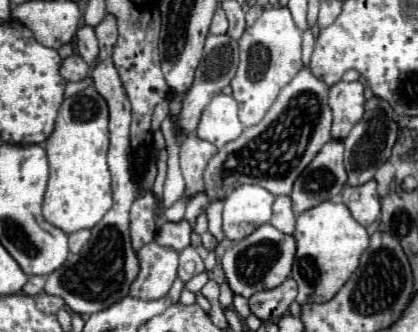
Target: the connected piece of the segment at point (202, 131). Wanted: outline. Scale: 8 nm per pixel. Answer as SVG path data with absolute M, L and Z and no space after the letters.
M216 95L210 105L204 109L196 135L214 143L216 147L224 147L234 141L244 131L238 119L238 103L230 95Z

